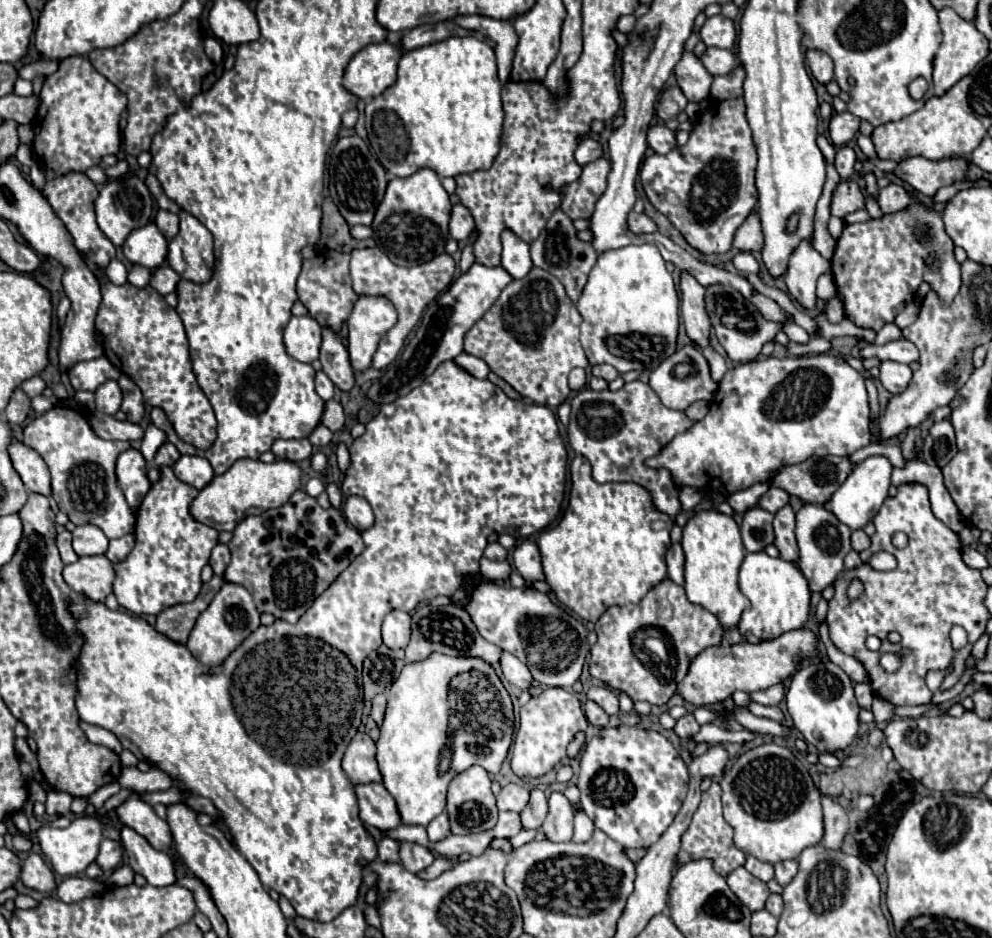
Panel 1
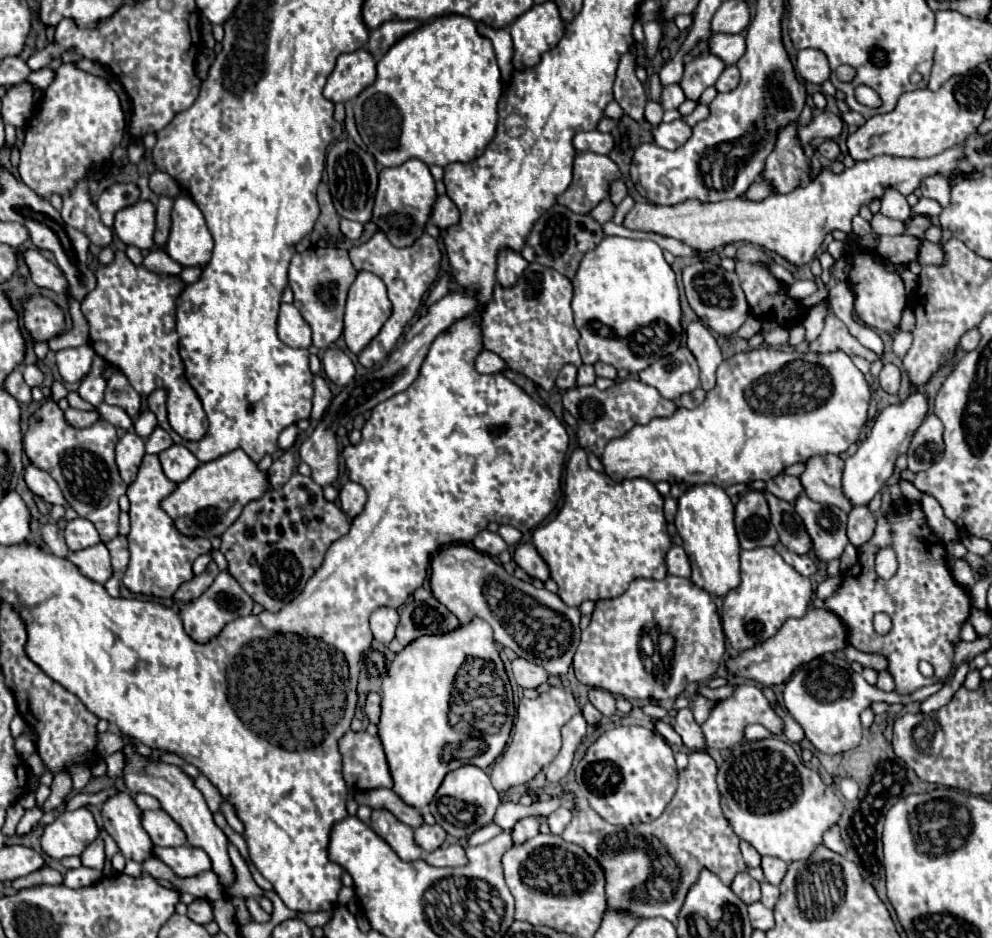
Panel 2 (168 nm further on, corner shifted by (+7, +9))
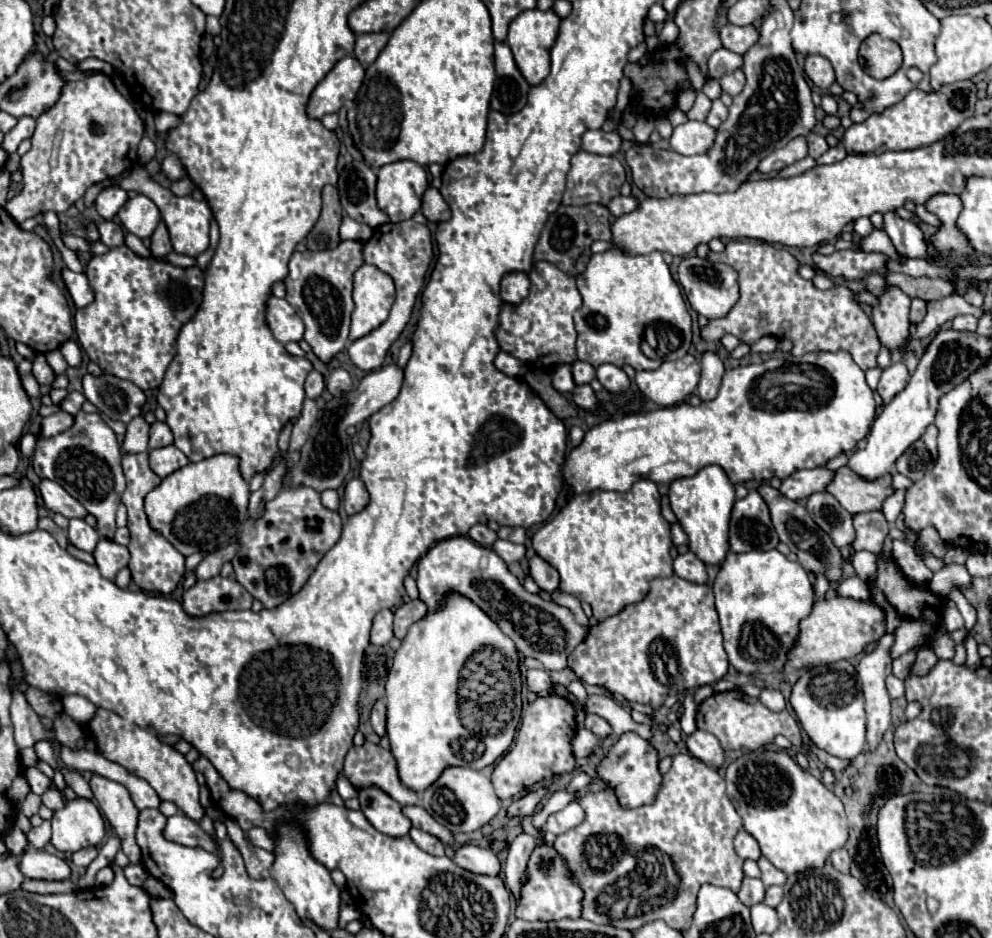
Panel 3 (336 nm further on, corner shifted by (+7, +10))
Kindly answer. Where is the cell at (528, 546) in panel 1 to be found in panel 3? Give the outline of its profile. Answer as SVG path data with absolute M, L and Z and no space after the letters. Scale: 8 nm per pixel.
M534 555L530 561L528 561L528 567L530 567L530 575L532 579L538 583L540 589L552 593L554 589L558 589L558 583L560 583L560 577L558 577L558 571L546 563L544 559L540 559L538 555Z

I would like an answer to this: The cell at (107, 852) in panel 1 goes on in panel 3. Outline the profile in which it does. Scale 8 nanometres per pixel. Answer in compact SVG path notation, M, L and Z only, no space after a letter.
M86 847L86 849L80 849L80 851L74 853L72 863L80 865L80 867L88 867L96 857L98 857L98 849L96 847Z

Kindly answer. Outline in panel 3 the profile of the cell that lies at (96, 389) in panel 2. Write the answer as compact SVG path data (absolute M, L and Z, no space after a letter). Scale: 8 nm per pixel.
M72 391L62 403L60 403L60 407L64 409L64 411L68 411L70 415L76 415L80 409L82 409L82 403L86 401L86 397L84 397L84 393L82 391Z

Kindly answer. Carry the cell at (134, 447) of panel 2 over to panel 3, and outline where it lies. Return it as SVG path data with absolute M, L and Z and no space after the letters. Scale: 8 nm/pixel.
M142 417L132 419L126 427L126 437L124 437L124 443L122 443L122 451L124 453L148 451L148 429L150 429L150 425Z

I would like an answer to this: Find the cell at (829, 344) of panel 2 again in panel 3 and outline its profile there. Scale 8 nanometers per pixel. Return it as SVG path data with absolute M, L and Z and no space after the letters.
M752 239L728 241L724 253L710 253L708 259L728 263L738 271L740 301L724 319L714 319L702 327L702 337L706 341L718 341L724 333L732 333L752 345L764 335L788 339L790 333L794 341L792 355L804 355L808 351L848 351L860 369L878 367L876 355L880 341L876 329L862 307L852 299L850 289L816 289L812 281L796 273L800 263L786 249L776 249L770 243Z

